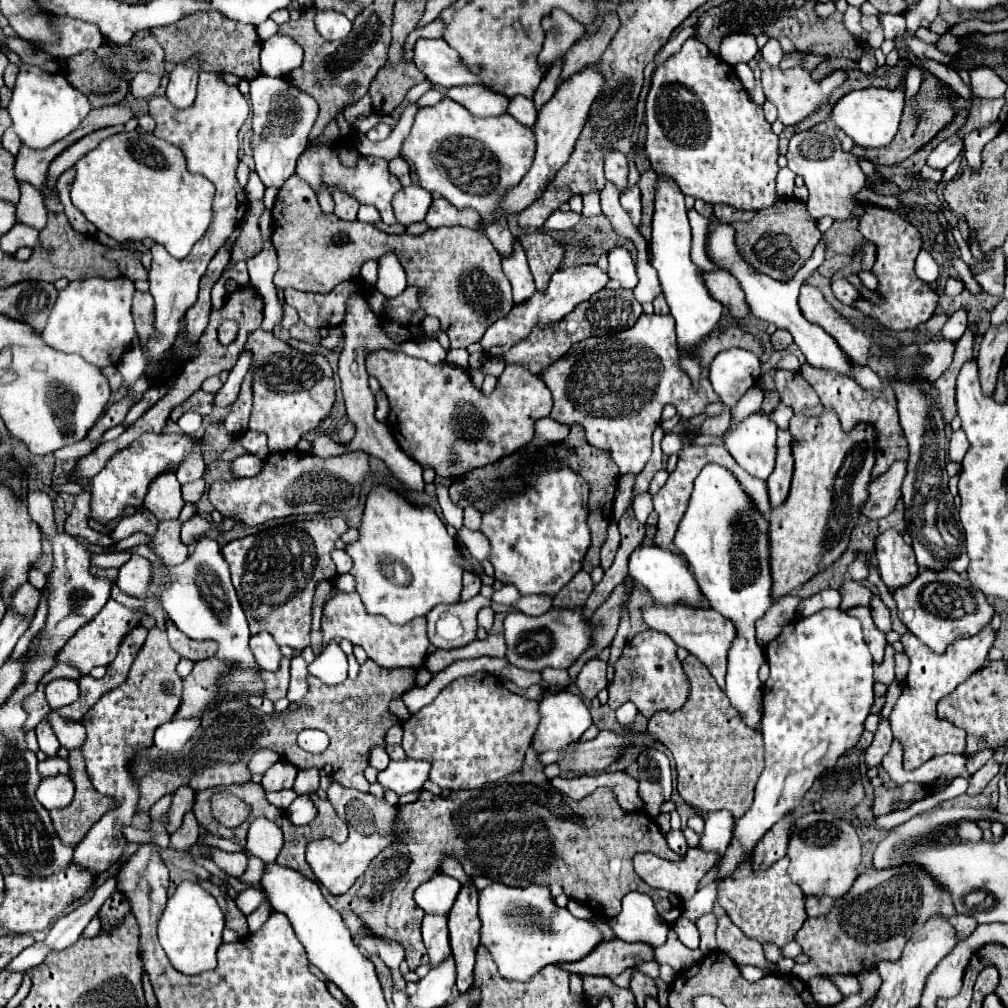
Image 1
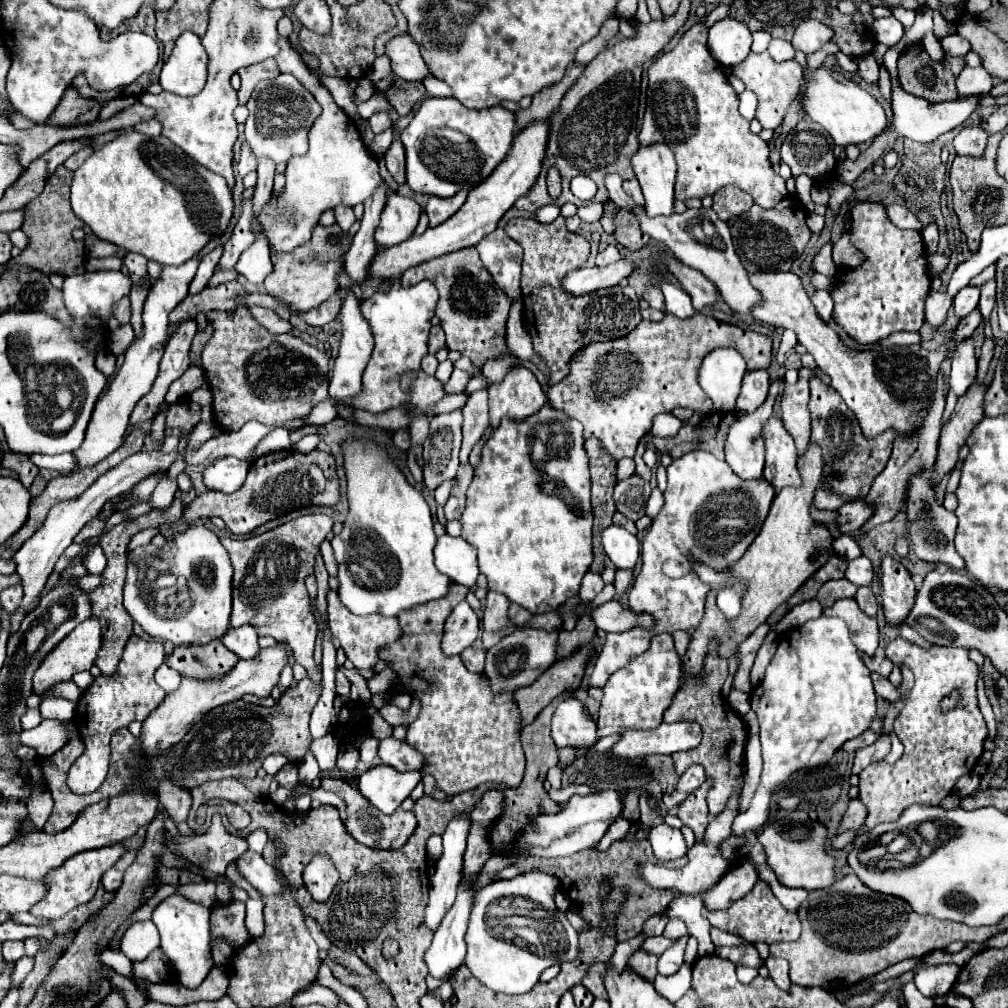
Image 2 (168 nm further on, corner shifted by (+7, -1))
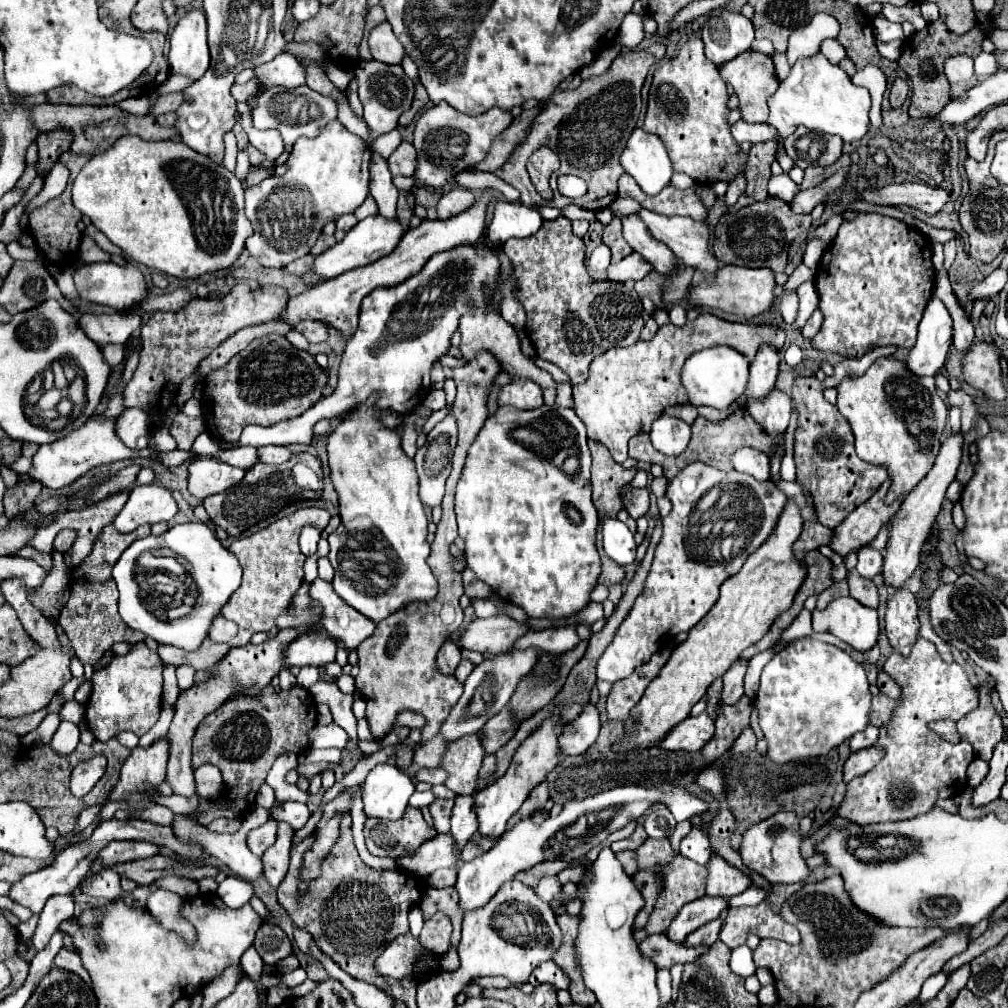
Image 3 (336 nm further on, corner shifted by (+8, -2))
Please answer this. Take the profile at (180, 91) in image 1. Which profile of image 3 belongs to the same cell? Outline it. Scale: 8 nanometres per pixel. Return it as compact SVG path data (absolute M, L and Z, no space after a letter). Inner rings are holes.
M191 9L175 27L171 35L169 65L173 75L189 77L197 81L209 67L207 47L207 23L201 9Z

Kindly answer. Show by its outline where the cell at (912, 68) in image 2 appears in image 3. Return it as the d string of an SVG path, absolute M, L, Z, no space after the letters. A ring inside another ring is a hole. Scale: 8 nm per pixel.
M937 19L935 23L929 23L923 31L915 31L911 37L907 37L909 43L905 45L897 63L901 69L905 69L911 81L911 105L947 105L947 101L951 99L949 95L951 89L943 73L945 59L955 57L955 55L977 57L981 53L983 37L985 35L979 31L979 27L973 27L965 35L955 35L945 27L941 19Z

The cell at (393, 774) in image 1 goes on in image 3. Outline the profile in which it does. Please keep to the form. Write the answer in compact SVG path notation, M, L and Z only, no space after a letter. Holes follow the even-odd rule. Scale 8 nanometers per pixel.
M375 765L363 781L363 803L367 817L401 819L415 783L395 765Z

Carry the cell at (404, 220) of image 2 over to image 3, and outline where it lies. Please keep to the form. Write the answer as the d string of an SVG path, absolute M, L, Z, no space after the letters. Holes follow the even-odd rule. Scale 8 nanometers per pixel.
M371 215L363 221L359 221L347 235L343 241L335 243L331 249L323 251L321 255L317 255L315 259L315 265L311 271L315 271L317 275L321 275L323 279L333 279L345 271L351 271L351 269L357 269L357 267L363 267L363 265L369 265L373 261L377 261L379 257L385 257L389 255L397 243L401 241L403 233L407 229L403 227L403 223L393 217L393 219L387 219L387 217L381 217L381 215Z

